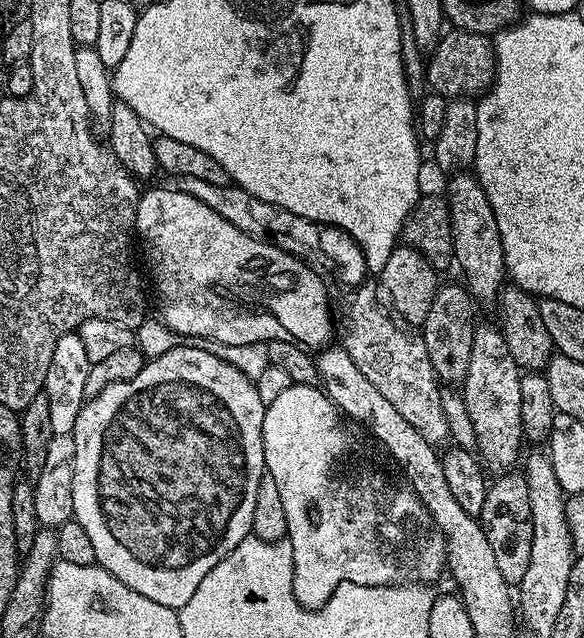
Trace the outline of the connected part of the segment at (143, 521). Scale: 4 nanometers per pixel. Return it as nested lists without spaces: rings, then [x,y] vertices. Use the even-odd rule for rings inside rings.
[[[196,343],[175,345],[166,355],[158,355],[145,360],[142,371],[134,375],[134,379],[126,379],[126,383],[110,383],[96,397],[89,397],[80,408],[78,423],[74,423],[72,438],[74,439],[74,520],[82,523],[82,528],[90,534],[94,542],[96,564],[114,575],[126,587],[138,591],[138,595],[146,595],[146,599],[154,599],[154,603],[162,603],[162,607],[179,610],[190,603],[194,591],[198,591],[198,583],[210,575],[214,567],[222,559],[233,556],[236,549],[252,531],[254,519],[254,498],[258,496],[258,483],[265,473],[264,444],[262,443],[262,423],[266,406],[258,395],[255,384],[238,367],[226,363],[218,355],[210,355]]]

